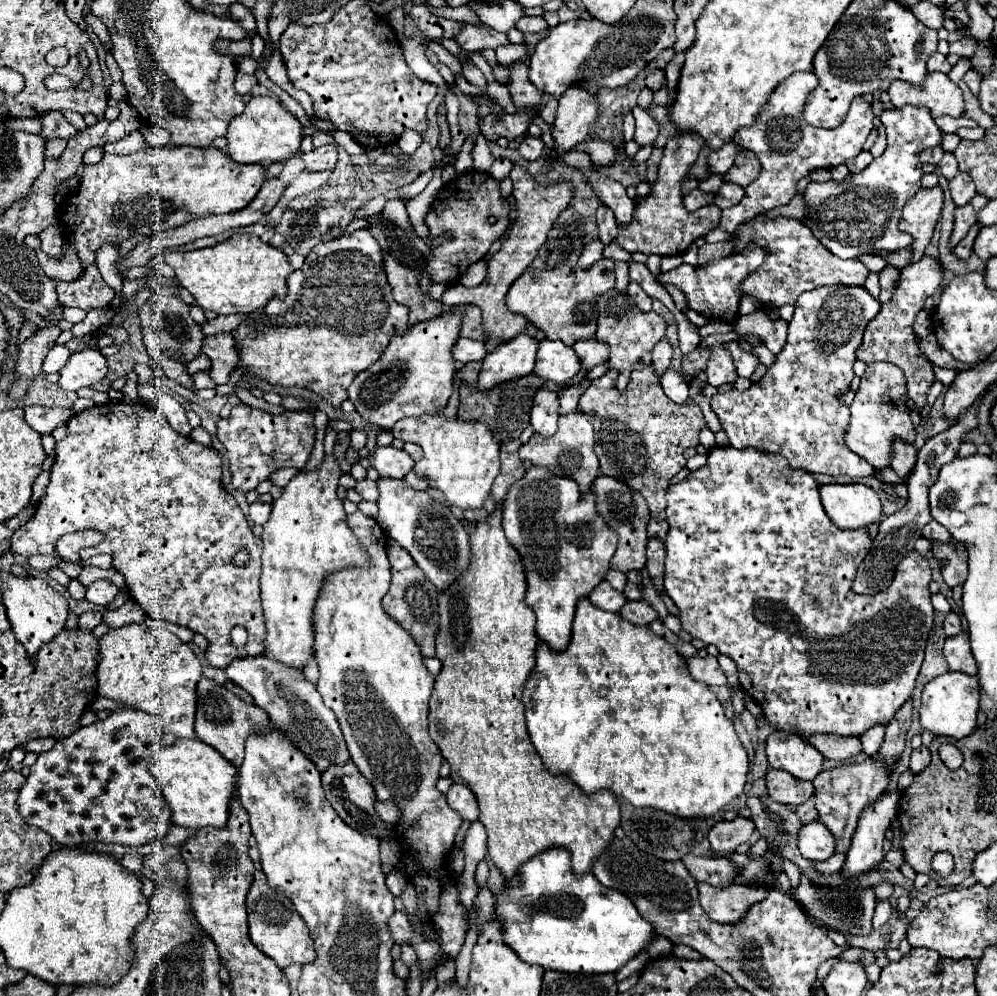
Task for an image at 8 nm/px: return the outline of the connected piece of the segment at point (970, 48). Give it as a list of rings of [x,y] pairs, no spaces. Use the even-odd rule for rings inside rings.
[[[962,39],[949,44],[949,53],[969,58],[975,54],[977,47],[978,43],[976,40],[972,39],[971,42],[969,39]]]

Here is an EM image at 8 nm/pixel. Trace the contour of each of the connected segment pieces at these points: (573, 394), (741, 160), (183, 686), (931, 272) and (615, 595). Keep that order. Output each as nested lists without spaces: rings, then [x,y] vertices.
[[[582,382],[582,384],[576,384],[576,386],[570,386],[562,398],[560,398],[560,414],[570,414],[570,412],[576,412],[578,410],[578,398],[582,396],[582,392],[586,390],[588,382]]]
[[[742,152],[742,156],[738,156],[734,166],[724,174],[724,180],[746,188],[750,182],[756,180],[760,170],[762,170],[762,166],[760,166],[758,156],[754,152]]]
[[[128,624],[112,628],[102,636],[100,656],[102,660],[96,670],[100,696],[122,702],[126,708],[158,716],[164,730],[162,746],[178,738],[194,736],[196,684],[202,676],[202,664],[186,642],[164,628]]]
[[[922,258],[920,262],[914,262],[906,268],[902,268],[902,276],[898,280],[898,286],[896,286],[892,298],[886,304],[882,304],[882,310],[878,312],[878,316],[868,324],[862,346],[856,350],[856,358],[866,364],[884,360],[884,362],[892,362],[898,368],[902,368],[904,376],[906,376],[908,396],[912,398],[912,402],[918,410],[926,406],[928,390],[932,388],[936,378],[932,372],[932,364],[922,360],[922,354],[918,352],[912,324],[914,324],[918,312],[922,310],[926,298],[940,288],[940,280],[942,280],[942,268],[932,258]]]
[[[604,580],[602,584],[598,584],[598,586],[590,592],[588,600],[590,600],[596,608],[602,608],[602,610],[608,610],[608,612],[618,612],[618,610],[622,608],[622,604],[626,602],[624,594],[616,592],[606,580]]]

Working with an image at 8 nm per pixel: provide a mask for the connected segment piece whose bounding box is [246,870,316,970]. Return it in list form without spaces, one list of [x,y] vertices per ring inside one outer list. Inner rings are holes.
[[[256,870],[254,882],[250,886],[248,898],[246,898],[246,908],[248,908],[248,926],[250,926],[250,940],[256,944],[258,950],[262,950],[266,956],[270,956],[280,970],[292,964],[310,964],[316,960],[314,952],[314,942],[310,940],[308,928],[294,910],[294,904],[288,896],[272,890],[266,882],[264,872]]]

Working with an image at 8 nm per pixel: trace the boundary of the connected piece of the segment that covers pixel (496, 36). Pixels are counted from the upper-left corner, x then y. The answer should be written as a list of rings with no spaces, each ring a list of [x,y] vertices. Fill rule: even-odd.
[[[466,24],[464,30],[456,36],[456,42],[466,50],[466,52],[474,52],[476,50],[484,50],[484,48],[500,48],[500,46],[510,46],[512,42],[508,40],[506,34],[496,32],[488,26],[482,24]]]

